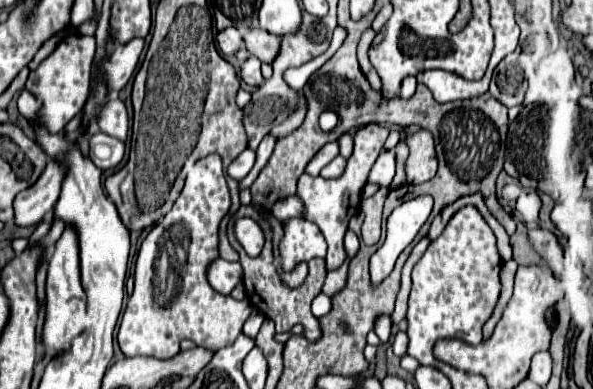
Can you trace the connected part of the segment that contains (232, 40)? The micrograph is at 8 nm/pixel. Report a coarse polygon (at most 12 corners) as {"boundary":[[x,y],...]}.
{"boundary":[[237,29],[217,33],[215,43],[223,55],[235,55],[243,47]]}

